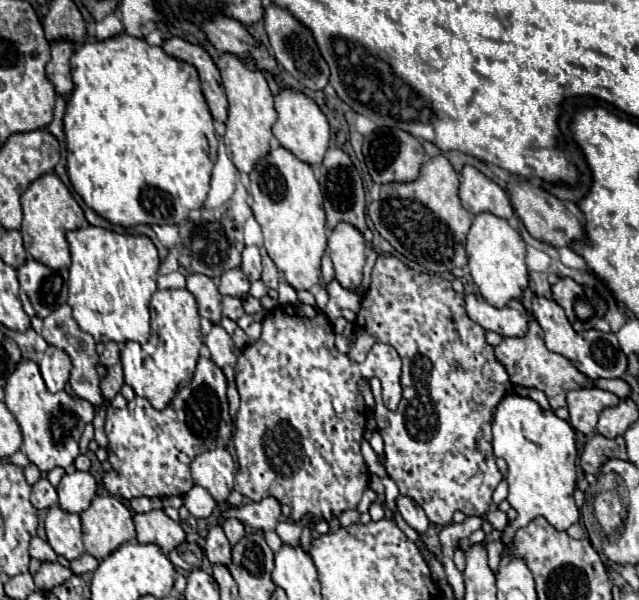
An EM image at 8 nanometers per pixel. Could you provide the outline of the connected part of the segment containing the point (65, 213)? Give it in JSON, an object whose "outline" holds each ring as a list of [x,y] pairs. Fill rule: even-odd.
{"outline":[[[48,172],[34,180],[28,190],[20,198],[22,210],[24,210],[24,222],[22,222],[22,238],[24,248],[30,252],[30,256],[54,270],[68,268],[70,266],[70,246],[66,242],[66,232],[86,226],[86,218],[70,190],[64,186],[64,182],[54,174]]]}

